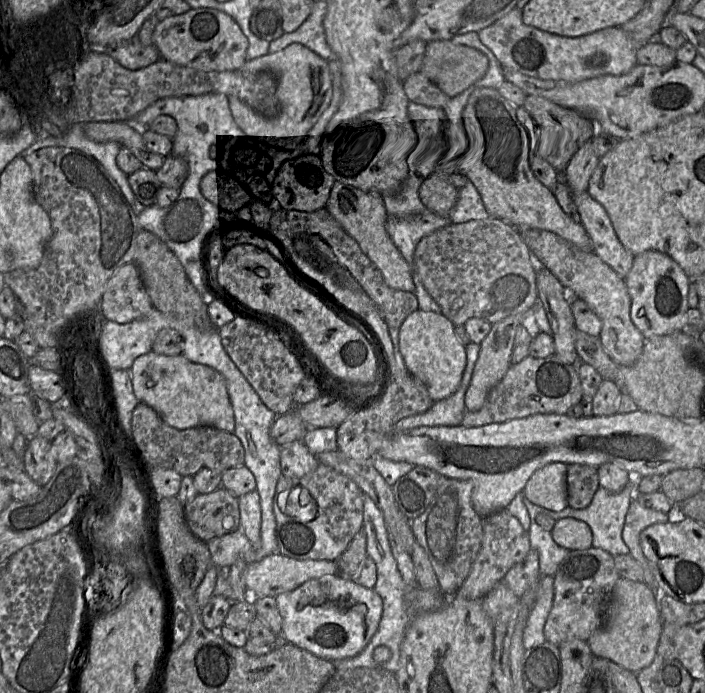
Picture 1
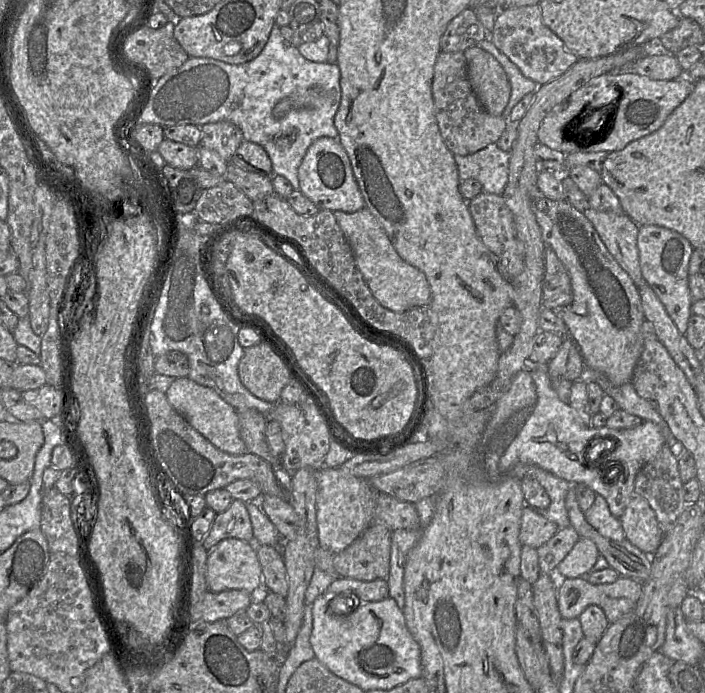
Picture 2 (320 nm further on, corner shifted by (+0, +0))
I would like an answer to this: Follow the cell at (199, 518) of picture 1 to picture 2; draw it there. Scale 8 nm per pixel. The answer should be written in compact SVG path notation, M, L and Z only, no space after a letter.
M234 499L230 506L223 512L217 513L213 524L203 539L202 542L203 546L207 551L209 551L212 547L218 544L221 540L227 538L237 538L243 541L250 541L253 539L253 527L250 521L250 515L246 508L246 503L242 500Z

